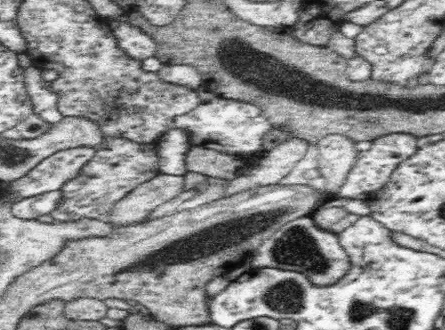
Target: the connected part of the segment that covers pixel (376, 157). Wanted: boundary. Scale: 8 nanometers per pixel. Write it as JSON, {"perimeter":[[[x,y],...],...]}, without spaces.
{"perimeter":[[[405,134],[383,136],[375,141],[357,142],[360,158],[357,165],[349,172],[345,183],[340,187],[339,197],[349,199],[366,199],[371,193],[381,189],[388,181],[391,171],[398,163],[409,157],[417,149],[417,138]]]}

